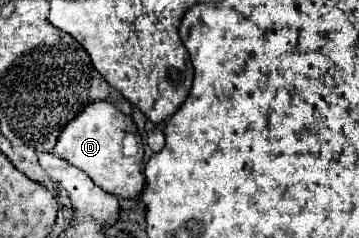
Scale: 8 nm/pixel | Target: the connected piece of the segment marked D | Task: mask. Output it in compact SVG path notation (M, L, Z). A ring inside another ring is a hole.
M95 101L93 105L87 105L83 113L79 113L67 125L67 129L57 139L57 147L53 153L63 157L77 169L85 171L103 191L117 195L121 199L135 199L141 195L143 185L145 185L145 177L141 173L143 151L137 157L123 157L119 137L115 141L109 135L109 133L133 133L133 131L137 131L135 123L129 117L125 117L115 105L107 101Z

